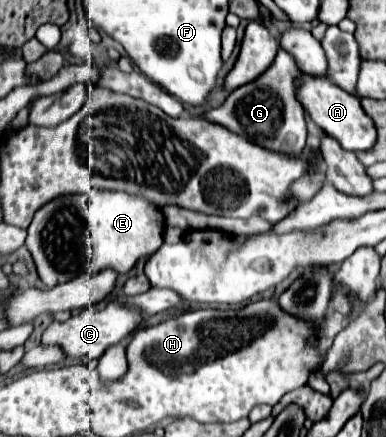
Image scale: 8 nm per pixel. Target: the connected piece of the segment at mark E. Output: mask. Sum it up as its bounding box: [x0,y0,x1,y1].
[26,190,164,288]

